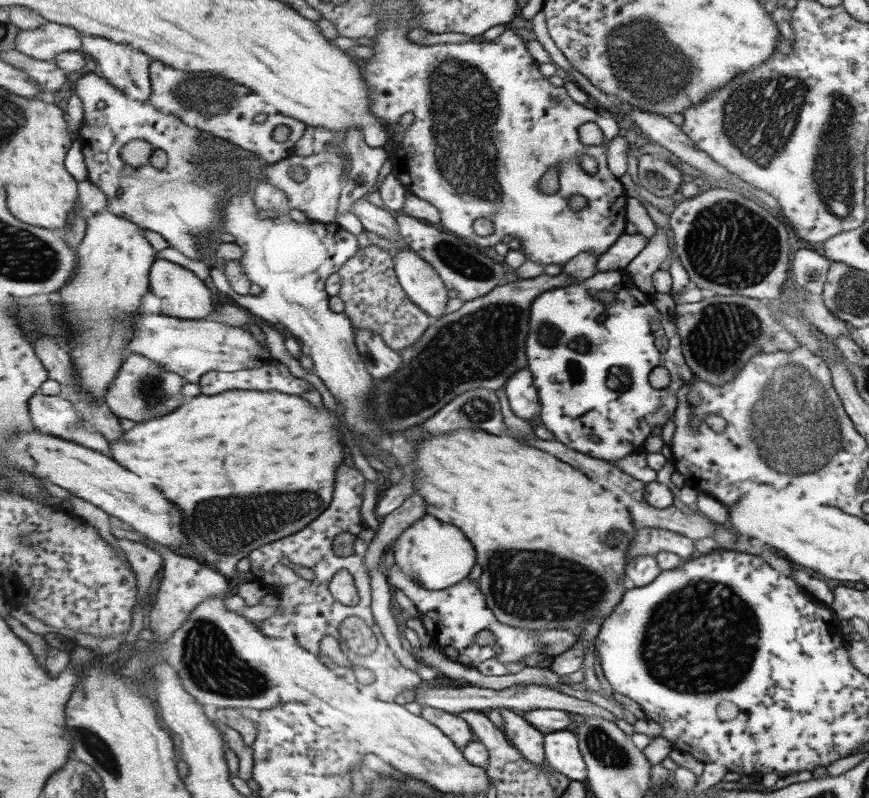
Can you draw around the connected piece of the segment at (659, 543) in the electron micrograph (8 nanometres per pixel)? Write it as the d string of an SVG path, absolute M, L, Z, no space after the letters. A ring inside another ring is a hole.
M643 528L635 538L635 544L629 548L629 556L653 555L662 552L678 554L685 561L695 558L695 540L672 530L664 528Z

